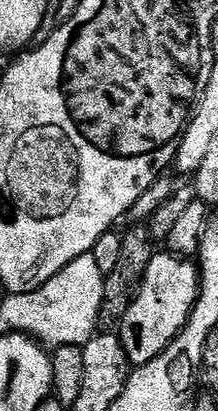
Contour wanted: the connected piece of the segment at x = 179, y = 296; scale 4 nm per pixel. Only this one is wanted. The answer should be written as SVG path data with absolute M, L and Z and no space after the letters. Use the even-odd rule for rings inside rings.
M162 250L152 258L152 262L148 262L148 270L142 285L138 287L136 298L116 328L116 334L122 339L124 354L131 365L141 366L152 362L152 358L168 350L192 314L194 304L198 301L199 283L200 268L193 259Z

